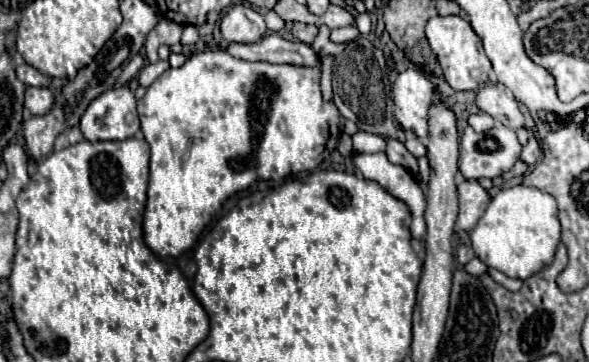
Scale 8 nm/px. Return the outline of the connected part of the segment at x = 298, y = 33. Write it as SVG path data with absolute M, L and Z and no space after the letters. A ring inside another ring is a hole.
M295 23L292 28L292 34L303 43L313 43L315 35L319 33L317 25L307 25L307 23Z

